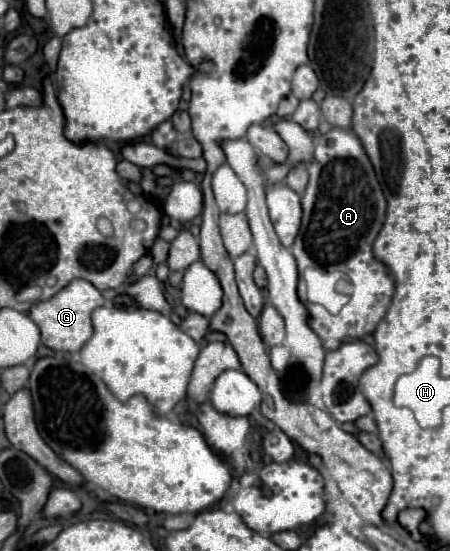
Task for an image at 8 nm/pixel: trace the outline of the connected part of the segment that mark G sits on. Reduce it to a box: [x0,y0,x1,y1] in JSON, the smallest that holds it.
[30,279,104,351]

